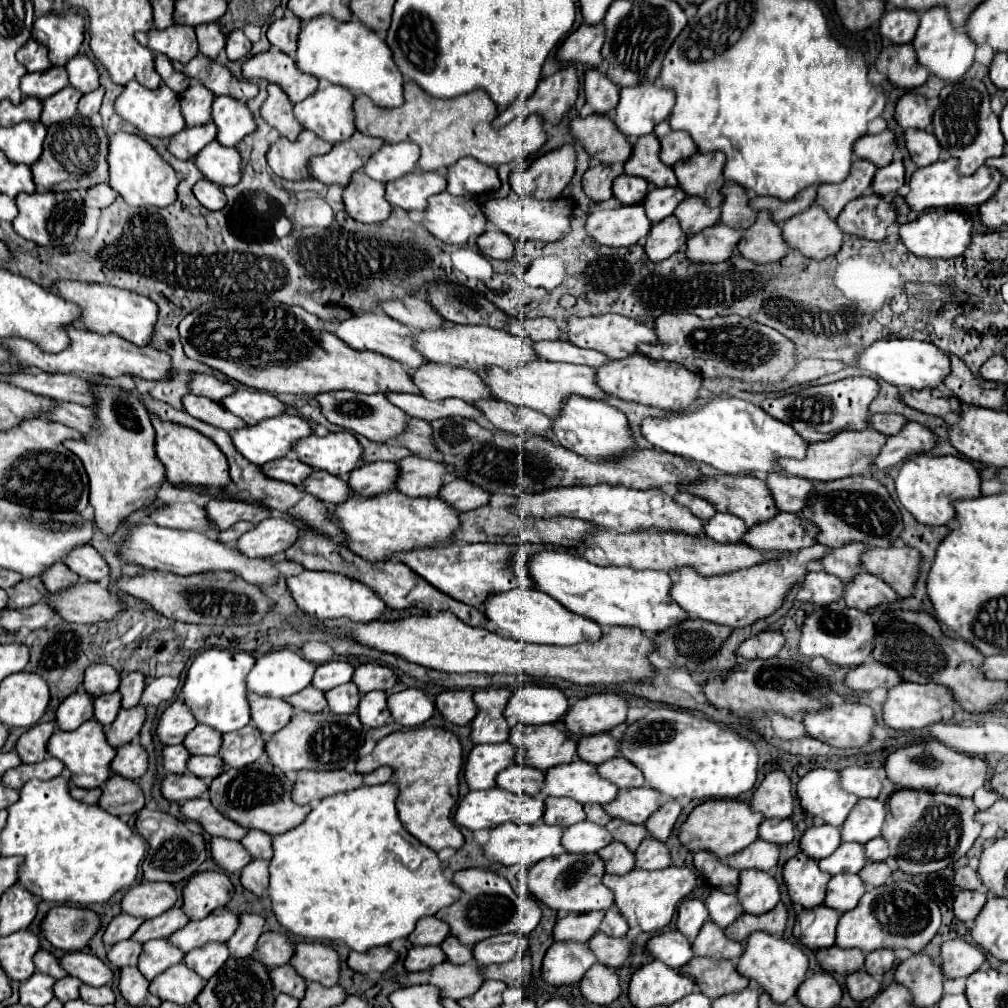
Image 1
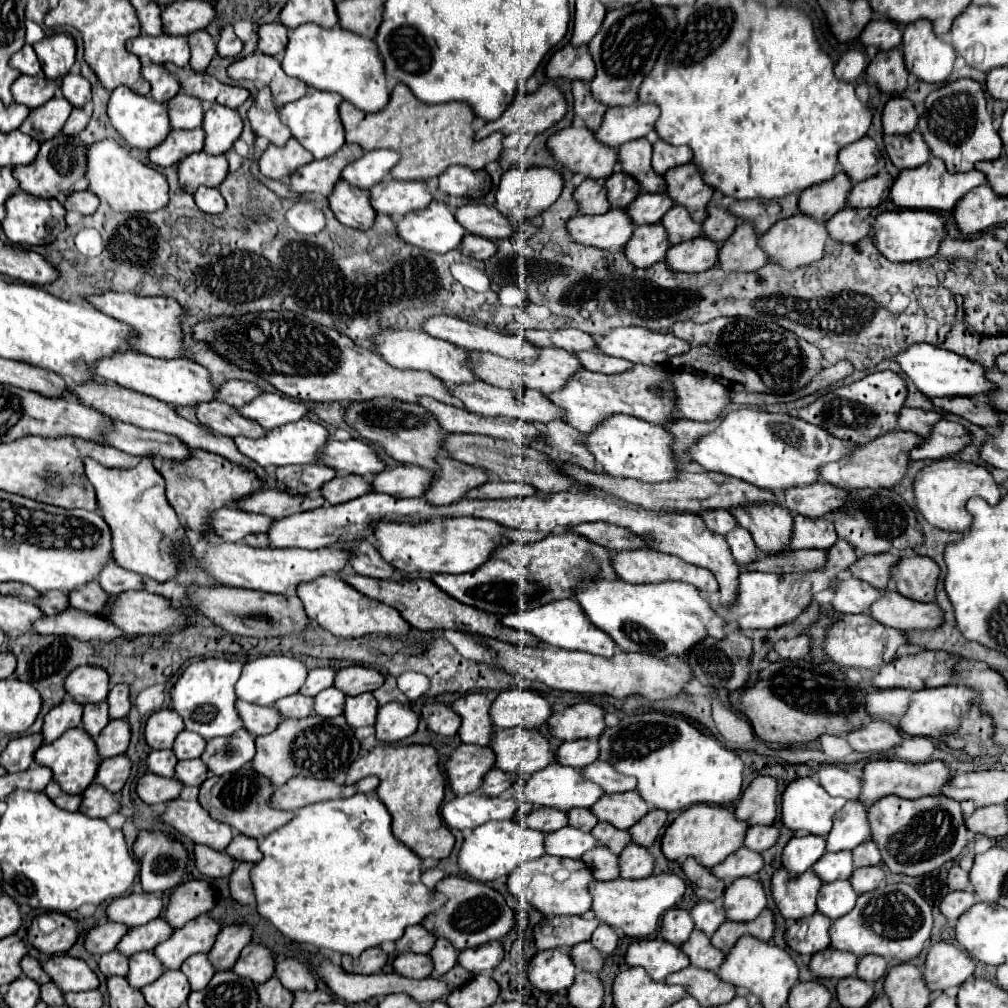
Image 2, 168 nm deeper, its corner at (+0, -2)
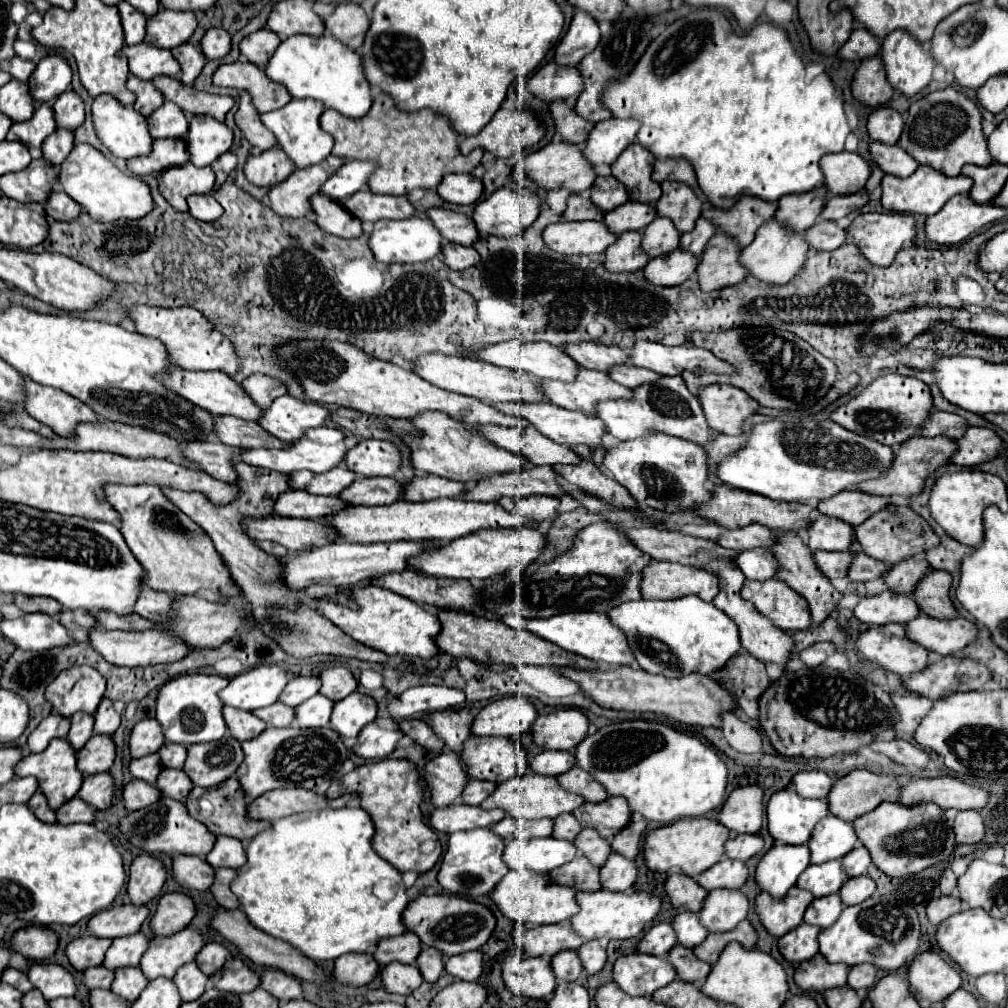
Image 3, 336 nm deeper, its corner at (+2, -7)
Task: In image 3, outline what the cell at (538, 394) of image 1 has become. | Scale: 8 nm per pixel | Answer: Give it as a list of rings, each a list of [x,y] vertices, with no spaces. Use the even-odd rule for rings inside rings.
[[[664,377],[656,385],[642,385],[634,389],[632,399],[602,401],[598,403],[598,417],[604,421],[608,433],[620,441],[638,439],[652,433],[664,433],[694,441],[698,445],[706,445],[714,437],[714,429],[708,427],[698,397],[694,397],[686,389],[682,377]]]

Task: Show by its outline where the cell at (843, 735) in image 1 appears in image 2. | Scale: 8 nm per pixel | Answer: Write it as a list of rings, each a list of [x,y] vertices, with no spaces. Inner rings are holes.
[[[870,720],[868,724],[864,724],[856,730],[850,730],[842,738],[856,752],[886,752],[886,750],[898,746],[902,740],[900,732],[884,720]]]

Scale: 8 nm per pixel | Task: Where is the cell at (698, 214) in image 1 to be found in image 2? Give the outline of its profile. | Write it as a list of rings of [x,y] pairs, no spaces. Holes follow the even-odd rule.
[[[680,204],[672,206],[672,210],[668,210],[668,214],[664,214],[662,224],[664,224],[672,244],[680,244],[684,240],[692,240],[692,238],[700,236],[700,226],[702,226],[702,224],[694,222],[692,216],[688,214],[688,210],[684,210],[684,206],[680,206]]]

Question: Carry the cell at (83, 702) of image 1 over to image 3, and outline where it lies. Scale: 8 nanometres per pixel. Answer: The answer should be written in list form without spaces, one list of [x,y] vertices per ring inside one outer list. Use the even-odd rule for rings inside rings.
[[[50,713],[46,719],[42,719],[42,723],[30,733],[28,737],[28,747],[32,753],[40,753],[48,747],[48,743],[56,737],[66,737],[70,729],[70,719],[58,715],[58,713]]]

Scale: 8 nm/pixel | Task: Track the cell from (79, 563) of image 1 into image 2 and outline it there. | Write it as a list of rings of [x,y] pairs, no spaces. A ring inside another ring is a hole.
[[[108,560],[104,564],[104,570],[96,576],[96,582],[108,592],[108,594],[120,594],[126,590],[142,590],[142,576],[136,572],[128,572],[120,568],[114,560]]]

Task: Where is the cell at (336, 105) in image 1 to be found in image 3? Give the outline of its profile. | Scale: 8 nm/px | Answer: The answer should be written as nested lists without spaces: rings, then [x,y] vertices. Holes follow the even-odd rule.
[[[292,99],[282,109],[260,115],[260,121],[274,133],[274,137],[278,141],[278,147],[290,157],[290,161],[296,169],[316,165],[332,153],[334,139],[326,131],[322,131],[322,127],[318,125],[318,119],[320,119],[322,111],[324,111],[324,105],[314,101],[314,99],[298,99],[298,101]]]

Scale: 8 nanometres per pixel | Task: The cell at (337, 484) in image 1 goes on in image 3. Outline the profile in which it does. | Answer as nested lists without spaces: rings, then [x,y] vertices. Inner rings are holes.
[[[356,477],[340,497],[350,505],[390,505],[402,499],[404,483],[392,477]]]

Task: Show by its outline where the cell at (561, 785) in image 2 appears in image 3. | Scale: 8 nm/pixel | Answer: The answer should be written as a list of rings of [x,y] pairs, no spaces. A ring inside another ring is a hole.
[[[518,775],[506,783],[500,783],[494,793],[490,795],[490,799],[486,799],[486,803],[480,803],[482,809],[504,809],[508,815],[512,815],[514,819],[554,819],[562,813],[572,813],[574,809],[578,809],[584,803],[582,797],[564,791],[556,779],[552,777],[544,777],[544,775]]]

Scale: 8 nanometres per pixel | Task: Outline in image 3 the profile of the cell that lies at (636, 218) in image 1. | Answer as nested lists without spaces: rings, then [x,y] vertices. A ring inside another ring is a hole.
[[[602,221],[554,223],[542,231],[546,247],[562,255],[592,255],[604,253],[616,241],[616,235],[606,229]]]

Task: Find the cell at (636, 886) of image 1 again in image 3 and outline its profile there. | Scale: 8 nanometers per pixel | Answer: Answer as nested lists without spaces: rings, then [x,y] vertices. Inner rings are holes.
[[[594,891],[594,893],[576,893],[576,903],[580,911],[568,921],[574,927],[574,933],[584,941],[590,939],[634,939],[644,931],[644,925],[650,923],[660,911],[660,899],[648,893],[612,893],[612,891]]]

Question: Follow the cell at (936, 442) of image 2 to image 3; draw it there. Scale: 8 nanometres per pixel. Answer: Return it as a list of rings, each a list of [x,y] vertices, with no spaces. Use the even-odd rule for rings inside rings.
[[[970,427],[962,439],[958,439],[958,453],[952,455],[952,463],[960,467],[976,467],[992,461],[1000,455],[1004,441],[1000,435],[986,427]]]

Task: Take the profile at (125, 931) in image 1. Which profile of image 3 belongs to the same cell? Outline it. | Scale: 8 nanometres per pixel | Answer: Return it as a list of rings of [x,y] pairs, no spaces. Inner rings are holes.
[[[78,937],[68,943],[66,957],[76,971],[86,971],[88,967],[98,967],[104,961],[104,953],[110,947],[112,939],[96,939],[96,937]]]

